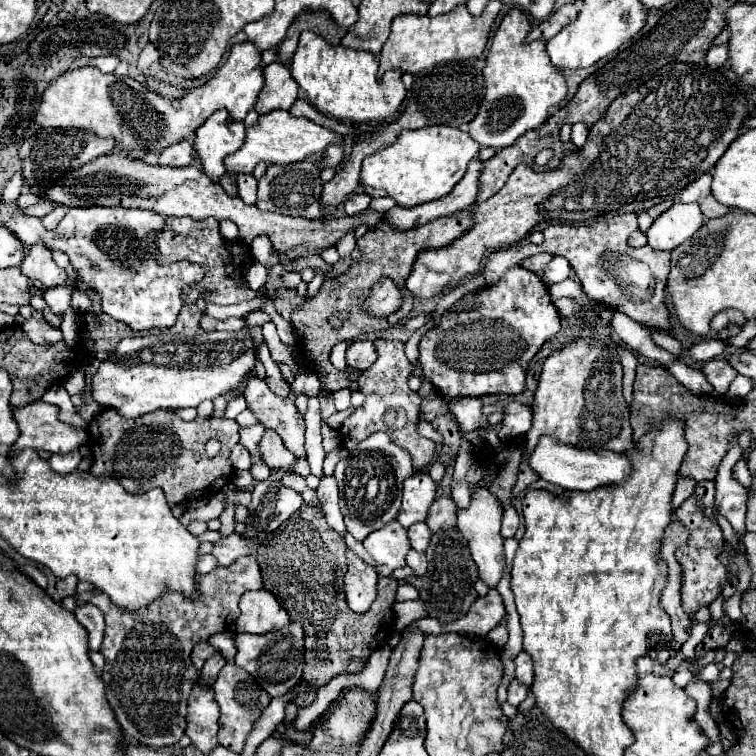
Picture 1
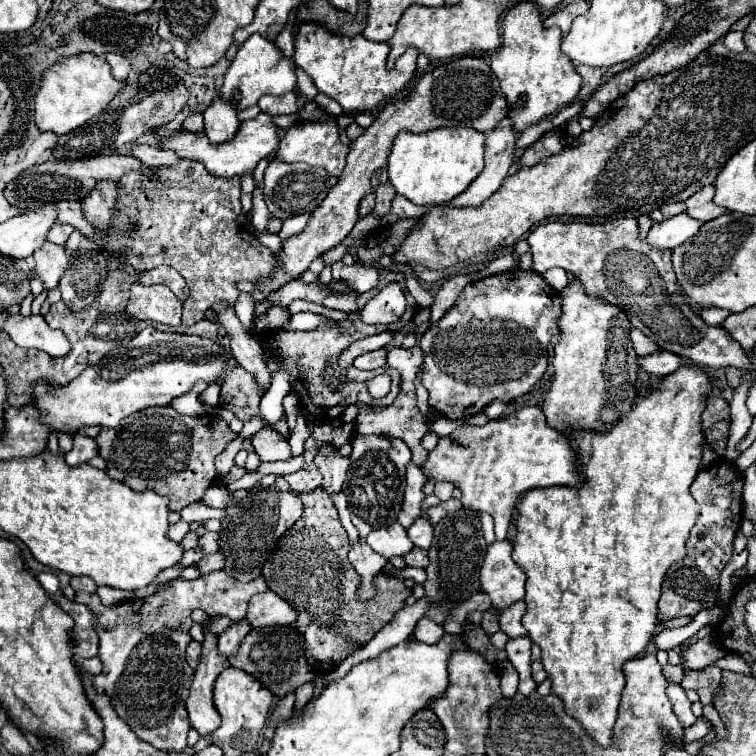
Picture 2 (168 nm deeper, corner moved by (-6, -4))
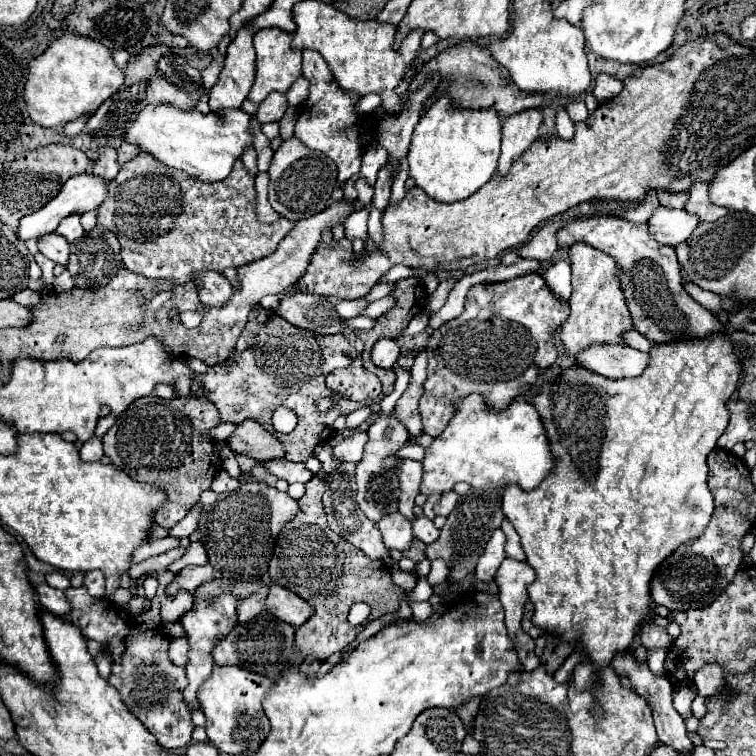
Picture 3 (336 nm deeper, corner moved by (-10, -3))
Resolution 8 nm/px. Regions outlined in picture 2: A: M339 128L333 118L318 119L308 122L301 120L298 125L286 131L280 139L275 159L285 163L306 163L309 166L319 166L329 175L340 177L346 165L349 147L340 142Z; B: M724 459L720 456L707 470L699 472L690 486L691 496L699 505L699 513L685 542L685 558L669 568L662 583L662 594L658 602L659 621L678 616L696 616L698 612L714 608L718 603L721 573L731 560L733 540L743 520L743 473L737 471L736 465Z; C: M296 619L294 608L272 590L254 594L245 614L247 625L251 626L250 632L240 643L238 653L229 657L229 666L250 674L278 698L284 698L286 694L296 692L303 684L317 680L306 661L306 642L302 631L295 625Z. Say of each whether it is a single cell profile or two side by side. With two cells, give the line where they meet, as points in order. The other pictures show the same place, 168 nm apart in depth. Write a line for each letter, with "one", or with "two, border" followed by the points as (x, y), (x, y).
A: one
B: one
C: two, border (294, 624), (269, 625), (265, 628), (251, 629)

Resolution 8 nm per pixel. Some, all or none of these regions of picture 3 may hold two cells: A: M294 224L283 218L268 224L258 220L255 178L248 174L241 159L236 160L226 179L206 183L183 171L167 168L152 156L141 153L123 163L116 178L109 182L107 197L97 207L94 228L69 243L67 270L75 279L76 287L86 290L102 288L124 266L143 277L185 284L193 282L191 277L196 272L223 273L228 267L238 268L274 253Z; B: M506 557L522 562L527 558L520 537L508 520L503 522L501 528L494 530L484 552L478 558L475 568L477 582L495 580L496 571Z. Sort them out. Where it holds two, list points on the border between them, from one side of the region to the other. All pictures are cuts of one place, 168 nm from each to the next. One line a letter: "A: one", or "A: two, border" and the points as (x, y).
A: two, border (97, 224), (99, 223), (109, 228), (116, 235), (120, 246), (121, 261), (125, 265)
B: two, border (502, 527), (505, 534), (504, 554), (506, 556)

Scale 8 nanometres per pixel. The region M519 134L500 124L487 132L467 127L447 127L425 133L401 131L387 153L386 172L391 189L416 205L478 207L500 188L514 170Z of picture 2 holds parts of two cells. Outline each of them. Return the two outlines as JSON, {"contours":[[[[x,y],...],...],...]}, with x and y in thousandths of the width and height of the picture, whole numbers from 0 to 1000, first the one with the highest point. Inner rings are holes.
{"contours":[[[[661,164],[643,176],[640,222],[611,257],[589,269],[589,274],[632,274],[661,249],[673,229],[680,225],[687,200],[681,197],[687,177],[672,165]]],[[[591,168],[554,177],[530,173],[517,189],[517,198],[512,202],[512,216],[508,222],[513,228],[513,242],[525,258],[532,257],[550,271],[566,275],[574,271],[587,272],[590,267],[606,261],[620,249],[627,235],[638,228],[642,187],[642,176],[618,168]]]]}

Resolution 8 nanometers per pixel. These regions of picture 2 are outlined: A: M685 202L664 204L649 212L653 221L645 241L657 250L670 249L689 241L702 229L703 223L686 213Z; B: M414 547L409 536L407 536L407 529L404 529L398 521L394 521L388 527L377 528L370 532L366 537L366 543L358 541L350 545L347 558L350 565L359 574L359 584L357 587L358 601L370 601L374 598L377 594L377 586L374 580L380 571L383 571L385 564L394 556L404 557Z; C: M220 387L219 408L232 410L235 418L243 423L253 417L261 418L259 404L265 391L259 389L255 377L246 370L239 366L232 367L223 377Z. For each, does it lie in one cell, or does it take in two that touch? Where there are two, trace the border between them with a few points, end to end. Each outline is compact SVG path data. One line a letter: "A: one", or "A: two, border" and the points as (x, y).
A: two, border (684, 211), (668, 217), (653, 223)
B: two, border (366, 543), (377, 552), (388, 560)
C: one

